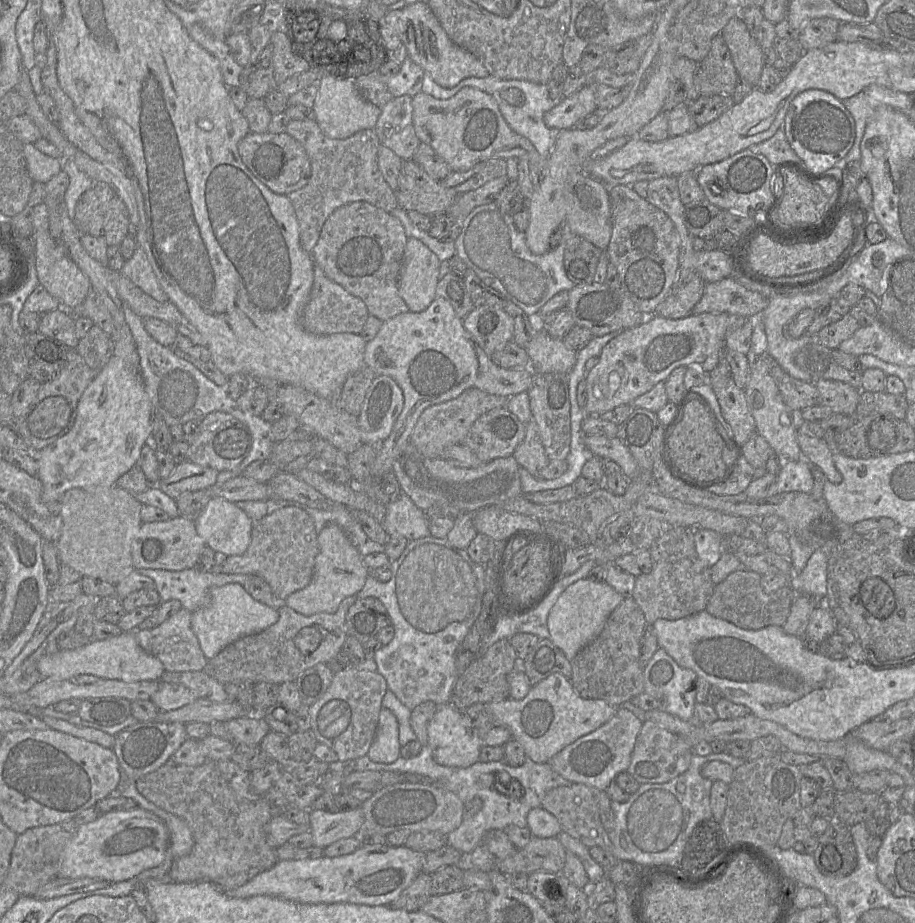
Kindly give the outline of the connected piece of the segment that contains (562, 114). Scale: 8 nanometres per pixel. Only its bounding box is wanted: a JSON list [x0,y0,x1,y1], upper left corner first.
[544,83,597,130]

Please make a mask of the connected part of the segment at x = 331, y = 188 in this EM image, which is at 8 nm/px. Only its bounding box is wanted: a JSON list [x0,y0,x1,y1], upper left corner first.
[286,119,398,254]

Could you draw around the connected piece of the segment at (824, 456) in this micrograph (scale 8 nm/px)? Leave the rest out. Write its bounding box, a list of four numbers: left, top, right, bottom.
[798,425,842,484]

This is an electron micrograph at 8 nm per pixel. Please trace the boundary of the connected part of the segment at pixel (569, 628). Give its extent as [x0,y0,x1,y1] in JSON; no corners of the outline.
[548,579,624,662]

